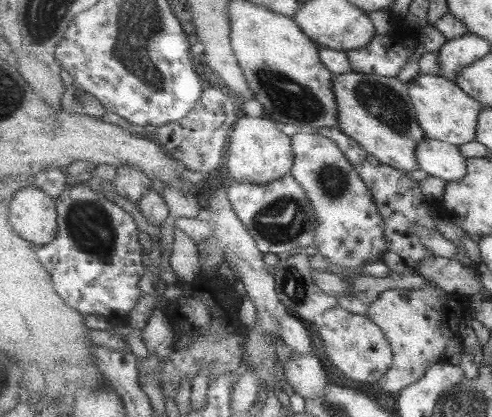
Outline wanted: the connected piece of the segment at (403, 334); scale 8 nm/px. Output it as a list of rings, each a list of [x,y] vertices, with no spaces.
[[[424,281],[422,286],[413,287],[412,289],[384,290],[377,295],[374,301],[368,304],[365,315],[370,321],[379,325],[380,329],[384,330],[388,341],[391,341],[392,350],[395,351],[393,366],[379,380],[385,391],[395,397],[409,385],[420,381],[431,365],[448,363],[448,357],[446,356],[448,343],[452,343],[454,339],[461,340],[460,327],[462,327],[462,323],[464,323],[469,314],[468,305],[469,303],[463,294],[445,292],[430,281]]]

